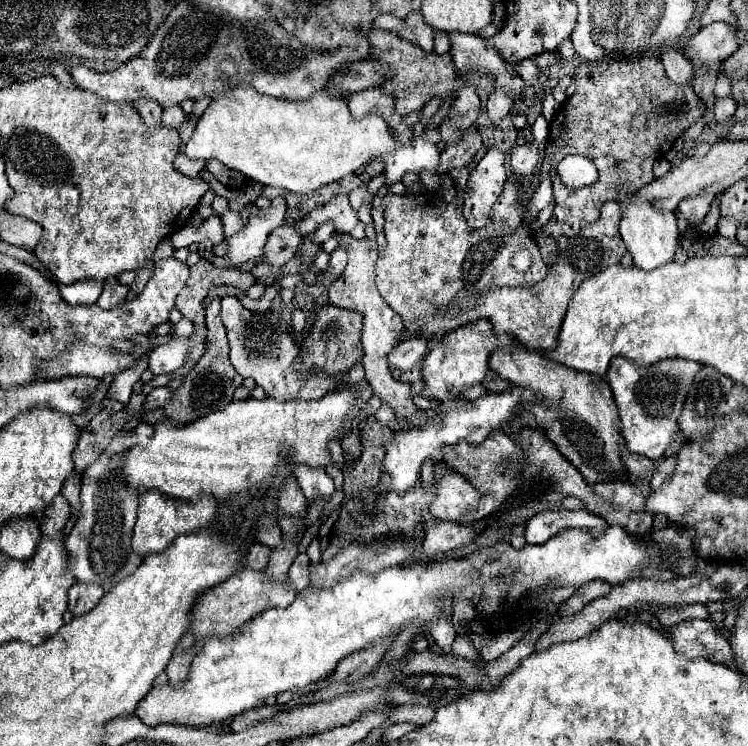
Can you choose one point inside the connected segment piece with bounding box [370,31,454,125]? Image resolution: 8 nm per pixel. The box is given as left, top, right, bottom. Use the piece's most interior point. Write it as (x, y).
(410, 67)

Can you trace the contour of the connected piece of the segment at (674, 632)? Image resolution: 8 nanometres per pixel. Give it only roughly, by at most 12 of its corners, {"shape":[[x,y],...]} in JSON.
{"shape":[[708,621],[666,629],[684,657],[730,657],[732,649]]}

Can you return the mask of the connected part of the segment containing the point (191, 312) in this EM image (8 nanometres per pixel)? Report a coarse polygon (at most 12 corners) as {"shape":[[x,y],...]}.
{"shape":[[206,259],[190,267],[176,309],[194,323],[192,339],[204,351],[204,299],[216,285],[246,293],[256,277],[218,269]]}

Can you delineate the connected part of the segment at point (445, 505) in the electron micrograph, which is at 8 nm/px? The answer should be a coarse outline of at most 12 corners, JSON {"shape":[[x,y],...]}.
{"shape":[[456,471],[436,483],[430,515],[456,521],[480,493]]}

